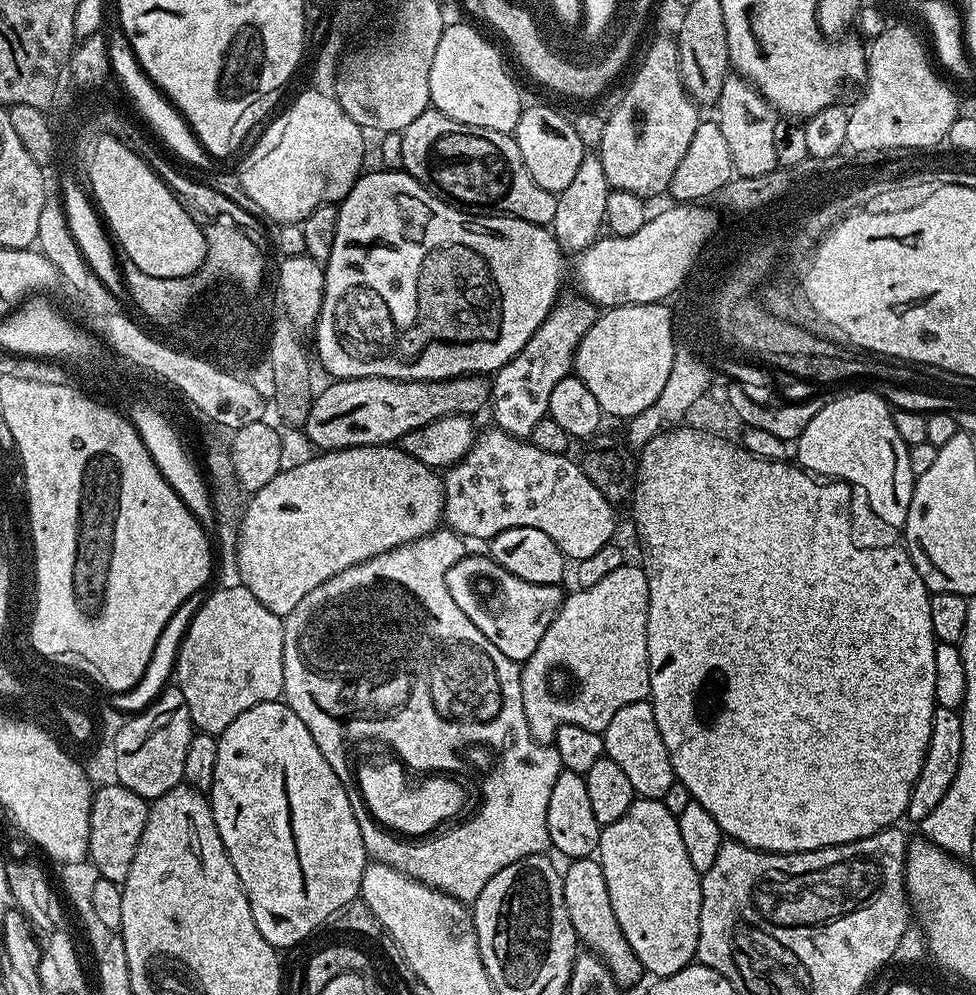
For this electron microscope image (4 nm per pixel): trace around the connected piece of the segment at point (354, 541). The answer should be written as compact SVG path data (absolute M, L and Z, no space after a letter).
M367 444L357 448L324 450L294 469L280 471L270 482L266 482L266 486L262 486L262 490L251 493L243 505L242 515L239 517L239 520L241 519L240 537L236 540L236 568L240 571L239 583L248 588L250 594L254 594L254 598L258 598L258 602L262 602L262 606L266 606L266 610L270 610L281 618L288 616L290 610L294 610L294 606L304 604L309 599L311 591L315 587L334 578L340 571L437 531L444 519L444 482L439 475L435 476L435 474L437 473L431 467L419 461L418 458L411 457L399 446L387 444Z

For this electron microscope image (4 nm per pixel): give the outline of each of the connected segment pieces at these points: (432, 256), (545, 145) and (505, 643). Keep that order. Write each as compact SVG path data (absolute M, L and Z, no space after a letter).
M377 170L371 173L370 178L372 180L357 180L347 198L338 205L338 230L334 234L334 250L330 250L330 258L323 265L324 297L314 329L316 352L320 355L321 366L329 372L329 377L338 380L367 376L381 376L391 380L454 380L458 376L495 374L502 366L506 366L506 362L510 362L510 358L519 354L526 342L530 342L538 326L542 326L558 302L560 283L564 280L565 249L561 248L556 236L543 224L526 222L513 216L473 216L471 212L431 196L416 179L402 170Z
M532 104L529 108L527 105L521 111L514 135L522 162L526 162L526 170L530 170L530 178L534 178L542 190L558 194L570 186L574 174L578 174L578 166L582 166L586 149L568 116L564 117L548 104Z
M466 554L446 574L446 586L450 590L450 598L458 602L458 610L506 654L506 658L523 662L538 650L538 642L542 642L542 634L554 622L558 610L564 604L565 589L560 584L535 584L526 582L510 570L498 566L491 556Z

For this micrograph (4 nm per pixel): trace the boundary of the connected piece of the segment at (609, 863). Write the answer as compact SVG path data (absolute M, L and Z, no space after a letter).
M637 798L618 822L603 825L600 830L598 859L602 874L606 874L606 890L610 890L610 906L614 906L614 918L626 934L626 942L634 950L645 973L663 978L682 970L696 960L696 947L700 933L701 873L690 866L686 846L682 846L682 834L678 834L677 816L666 810L663 799Z

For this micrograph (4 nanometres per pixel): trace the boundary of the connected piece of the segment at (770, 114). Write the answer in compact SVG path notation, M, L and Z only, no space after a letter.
M729 74L722 86L720 100L714 105L714 112L717 112L715 115L726 137L726 144L730 146L732 167L737 177L770 174L778 168L774 148L778 113L760 95L756 85L739 74Z

